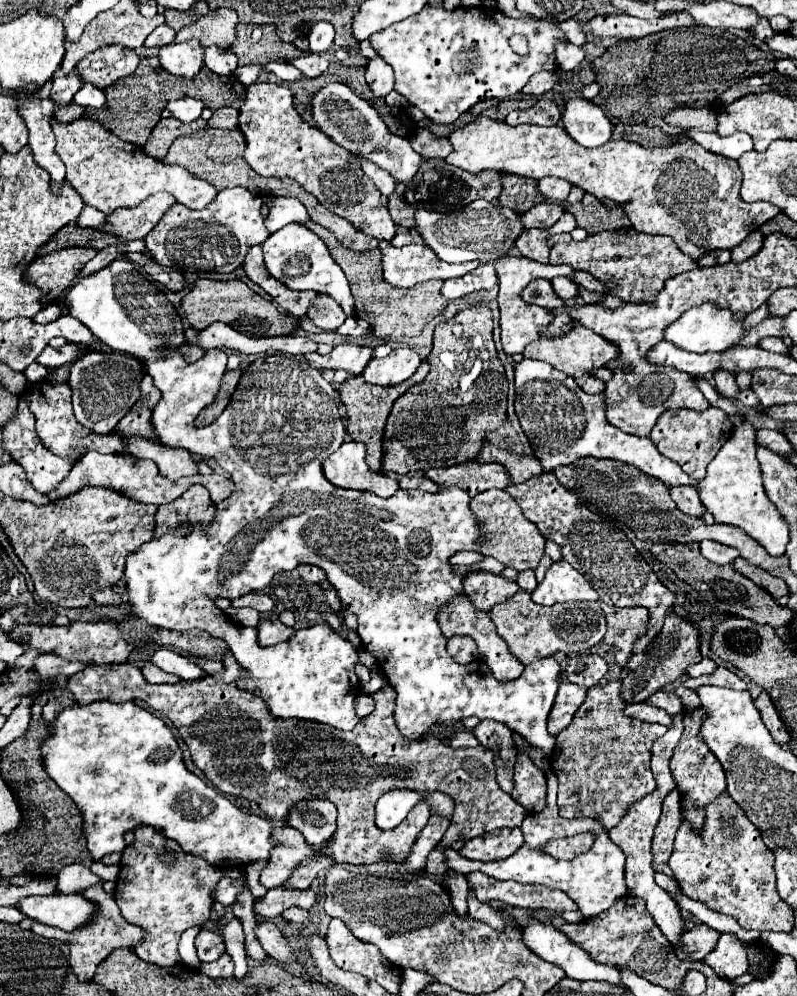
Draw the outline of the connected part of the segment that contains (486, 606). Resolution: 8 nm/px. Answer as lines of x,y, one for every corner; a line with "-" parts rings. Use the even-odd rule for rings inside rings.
491,571
467,573
463,579
463,587
465,595
481,611
489,611
495,603
501,603
505,601
505,597
511,597
519,591
517,581
509,581
501,573

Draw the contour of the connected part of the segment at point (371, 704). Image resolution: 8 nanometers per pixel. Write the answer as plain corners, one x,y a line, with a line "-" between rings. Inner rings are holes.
359,695
355,701
355,709
357,709
357,717
365,717
375,709
375,701
369,695

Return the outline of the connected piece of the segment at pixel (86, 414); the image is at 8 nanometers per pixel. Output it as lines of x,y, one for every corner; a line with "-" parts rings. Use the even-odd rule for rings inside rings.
85,353
85,357
77,359
71,365
69,387
73,391
73,409
77,421
95,431
95,433
111,433
117,423
129,413
129,409
139,401
141,389
139,383
145,375
145,365
125,353

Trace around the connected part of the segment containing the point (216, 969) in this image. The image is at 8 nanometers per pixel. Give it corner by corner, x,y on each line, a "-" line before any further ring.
225,951
217,961
213,963
201,963
199,971
207,977
231,977
233,975
233,959
229,957
229,953

